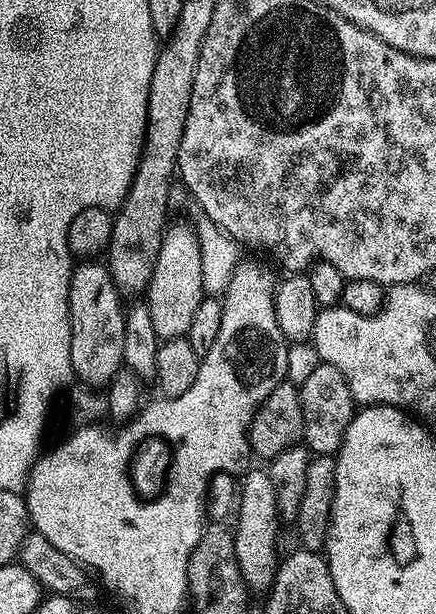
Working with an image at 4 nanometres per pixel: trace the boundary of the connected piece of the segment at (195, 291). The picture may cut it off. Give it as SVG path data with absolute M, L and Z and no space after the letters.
M168 225L152 270L151 282L145 291L149 316L153 316L153 328L159 339L186 336L189 324L193 324L193 315L196 314L203 297L205 291L201 280L199 235L192 227L190 230L187 226Z

